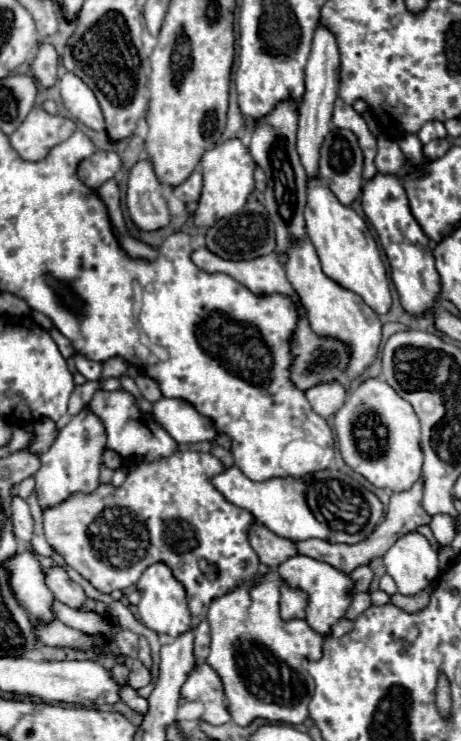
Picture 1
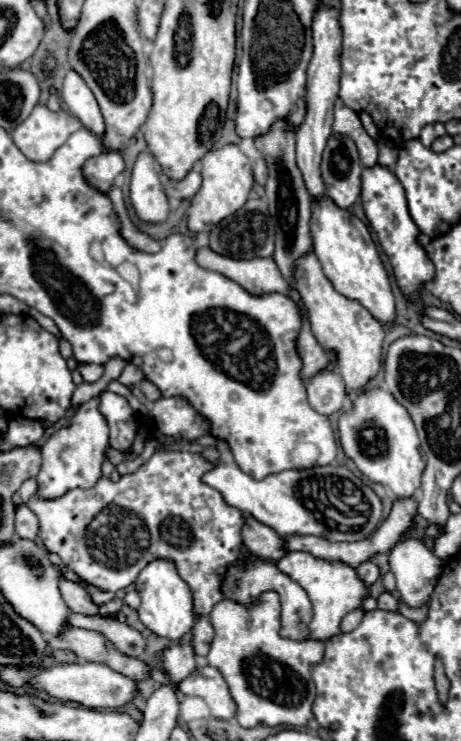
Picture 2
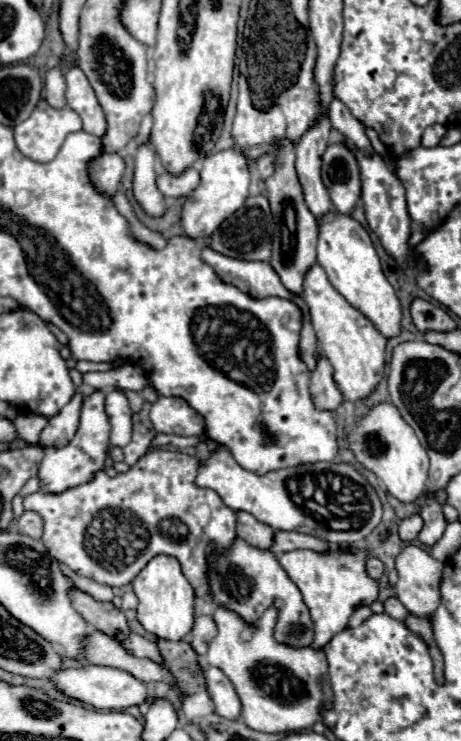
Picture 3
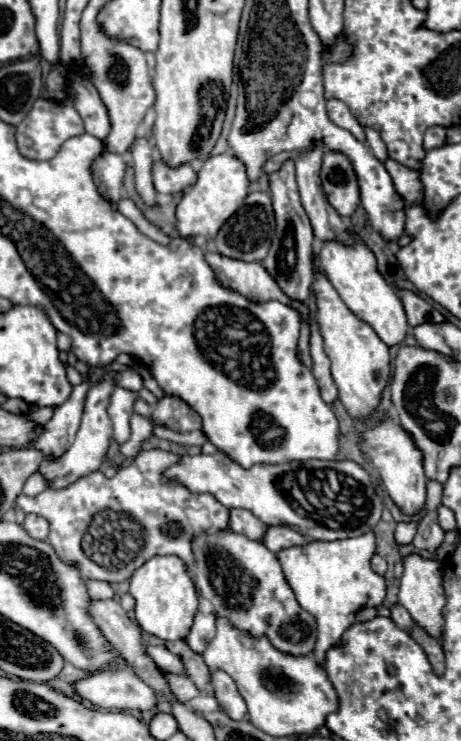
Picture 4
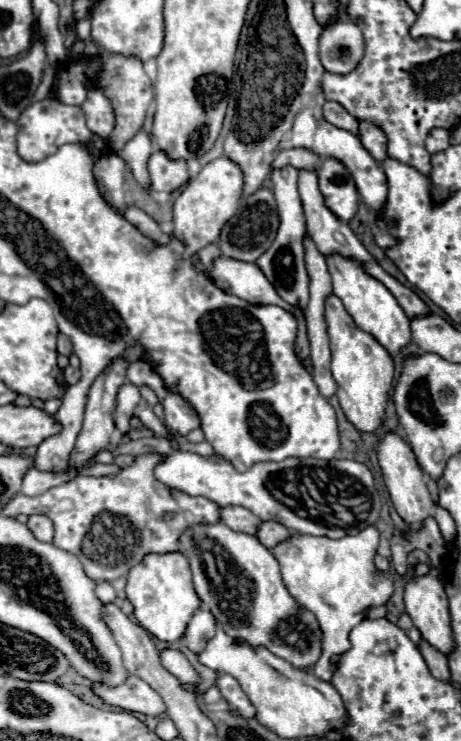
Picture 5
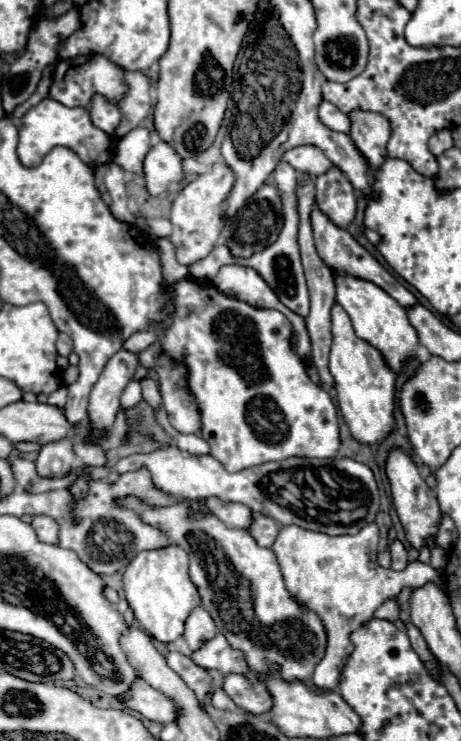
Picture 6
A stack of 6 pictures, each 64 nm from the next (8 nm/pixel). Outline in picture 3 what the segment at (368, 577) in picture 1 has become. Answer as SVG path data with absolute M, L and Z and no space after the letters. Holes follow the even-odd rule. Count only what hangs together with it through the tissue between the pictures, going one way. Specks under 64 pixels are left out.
M368 558L366 560L366 572L372 580L378 580L384 574L384 564L378 558Z

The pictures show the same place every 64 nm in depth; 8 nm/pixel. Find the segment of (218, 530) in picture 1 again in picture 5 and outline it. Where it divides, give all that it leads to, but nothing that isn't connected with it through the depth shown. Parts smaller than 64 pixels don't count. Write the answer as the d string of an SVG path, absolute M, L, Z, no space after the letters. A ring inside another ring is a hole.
M146 452L134 458L134 462L128 468L122 468L116 476L76 476L74 480L54 486L50 490L46 490L40 496L24 496L24 494L16 494L8 508L4 508L6 516L18 516L18 514L44 514L52 520L54 524L54 546L60 550L66 550L74 556L80 558L84 572L88 578L92 580L116 580L128 574L130 568L134 568L138 562L142 562L142 558L146 554L168 554L168 552L178 552L178 540L180 536L188 530L188 526L194 524L214 524L220 522L220 506L216 502L212 502L210 498L204 496L188 496L186 492L180 490L172 490L168 486L164 486L162 482L158 482L154 478L154 468L164 460L164 454L156 454L156 452ZM100 514L106 516L102 518ZM166 514L172 514L170 520L166 520ZM90 536L90 538L88 538ZM86 540L90 540L90 550L84 550ZM86 552L90 552L90 556L86 556Z

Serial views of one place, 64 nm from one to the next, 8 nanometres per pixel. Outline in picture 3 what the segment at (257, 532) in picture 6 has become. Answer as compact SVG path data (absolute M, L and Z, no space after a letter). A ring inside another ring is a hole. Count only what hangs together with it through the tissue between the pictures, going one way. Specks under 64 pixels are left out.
M276 532L272 554L280 556L282 552L300 550L300 548L314 550L314 552L328 552L330 544L316 538L316 536L308 536L308 534L302 534L302 532Z

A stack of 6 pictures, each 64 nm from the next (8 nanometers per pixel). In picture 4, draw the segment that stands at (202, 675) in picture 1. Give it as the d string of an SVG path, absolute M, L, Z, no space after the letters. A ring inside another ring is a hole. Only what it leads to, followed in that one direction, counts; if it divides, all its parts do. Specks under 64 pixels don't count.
M214 670L214 672L210 674L210 684L212 684L214 692L216 692L216 700L218 700L220 710L222 710L224 714L228 714L232 720L242 720L242 718L246 718L246 714L248 714L246 704L244 704L242 696L238 694L234 680L232 680L226 672Z

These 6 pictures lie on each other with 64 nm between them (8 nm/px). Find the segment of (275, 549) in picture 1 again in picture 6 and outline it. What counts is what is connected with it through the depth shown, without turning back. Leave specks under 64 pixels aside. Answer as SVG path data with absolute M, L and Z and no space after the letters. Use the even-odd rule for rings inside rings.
M206 498L206 506L214 512L216 518L220 518L228 528L240 528L248 530L252 524L252 510L244 504L232 504L232 502L222 502L216 498Z

